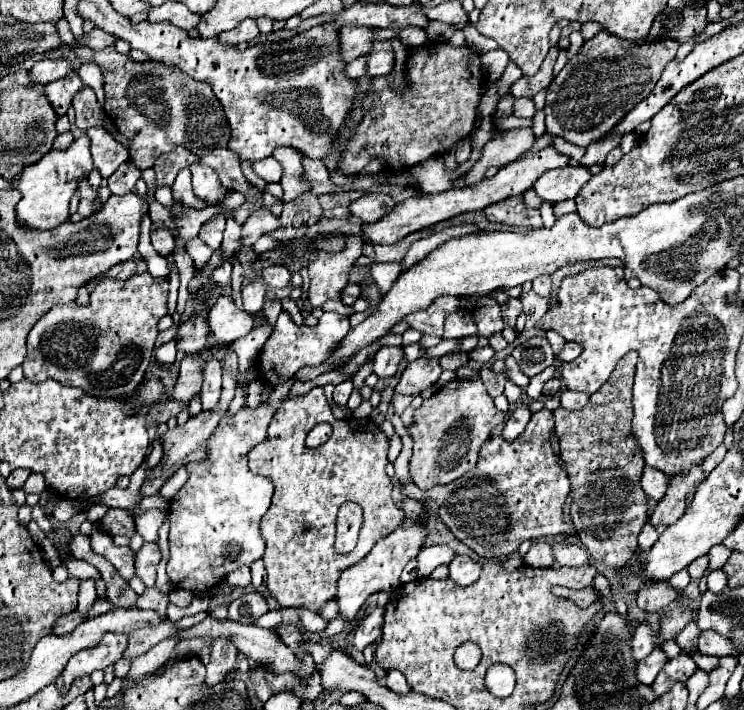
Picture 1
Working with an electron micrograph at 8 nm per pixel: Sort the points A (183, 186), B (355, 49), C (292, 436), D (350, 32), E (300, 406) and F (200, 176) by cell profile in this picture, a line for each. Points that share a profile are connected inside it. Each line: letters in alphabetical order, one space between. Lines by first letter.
A
B D
C E
F

